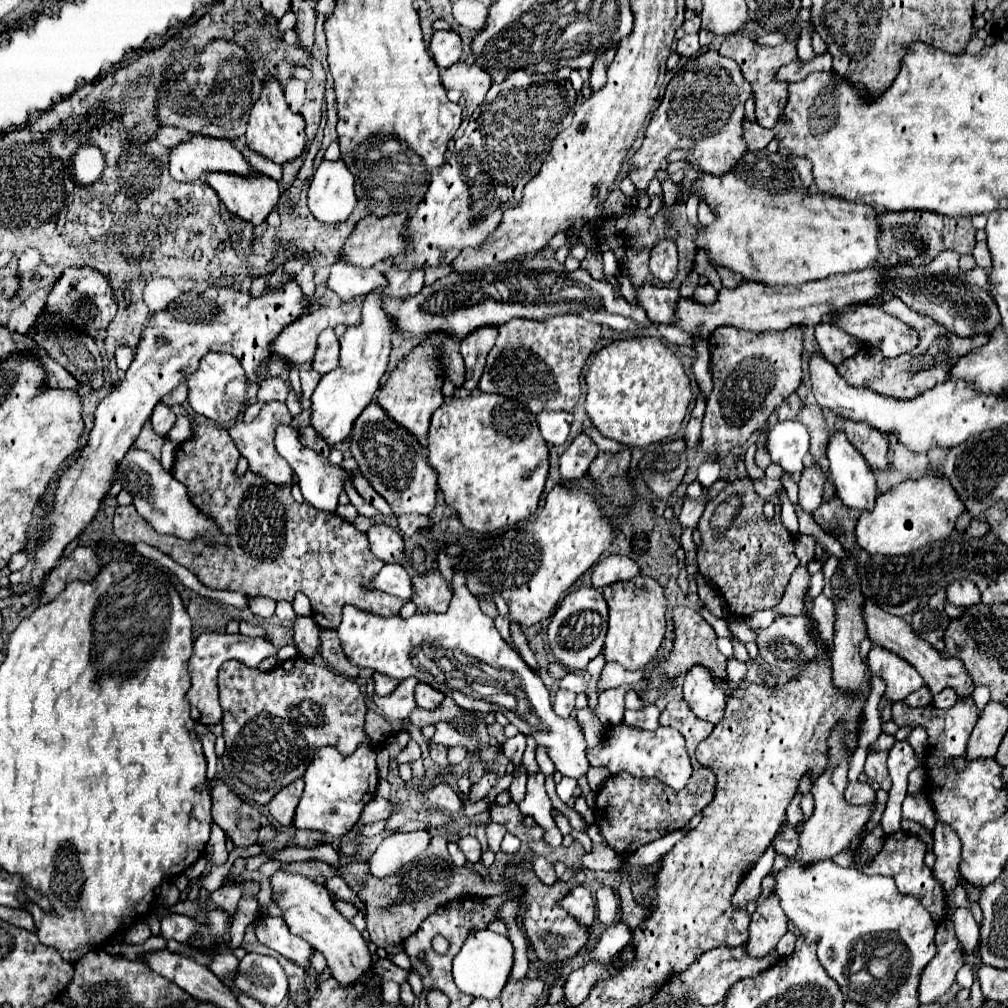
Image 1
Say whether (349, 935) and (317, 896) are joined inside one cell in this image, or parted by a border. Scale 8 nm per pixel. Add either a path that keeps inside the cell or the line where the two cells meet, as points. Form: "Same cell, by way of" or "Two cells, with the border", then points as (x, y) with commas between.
Same cell, by way of (333, 916)

